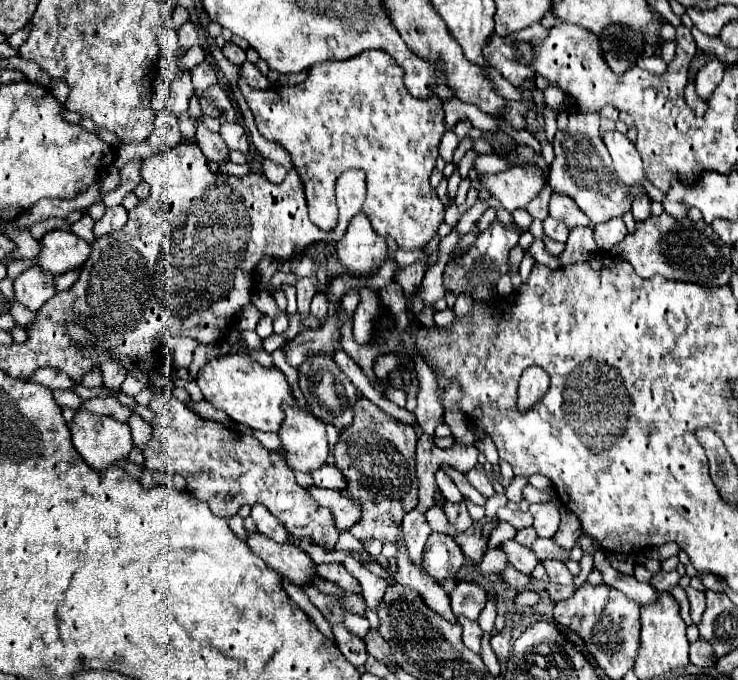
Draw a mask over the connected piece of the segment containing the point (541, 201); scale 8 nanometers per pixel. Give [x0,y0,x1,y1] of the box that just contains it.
[526,186,552,220]

